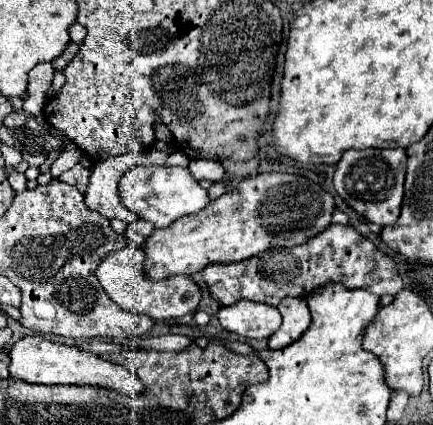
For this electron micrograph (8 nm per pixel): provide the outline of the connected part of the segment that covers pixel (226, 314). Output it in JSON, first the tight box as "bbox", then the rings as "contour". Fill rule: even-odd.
{"bbox":[217,300,281,338],"contour":[[[241,300],[241,304],[221,308],[217,318],[225,330],[245,338],[269,338],[281,326],[281,314],[277,308],[245,300]]]}

